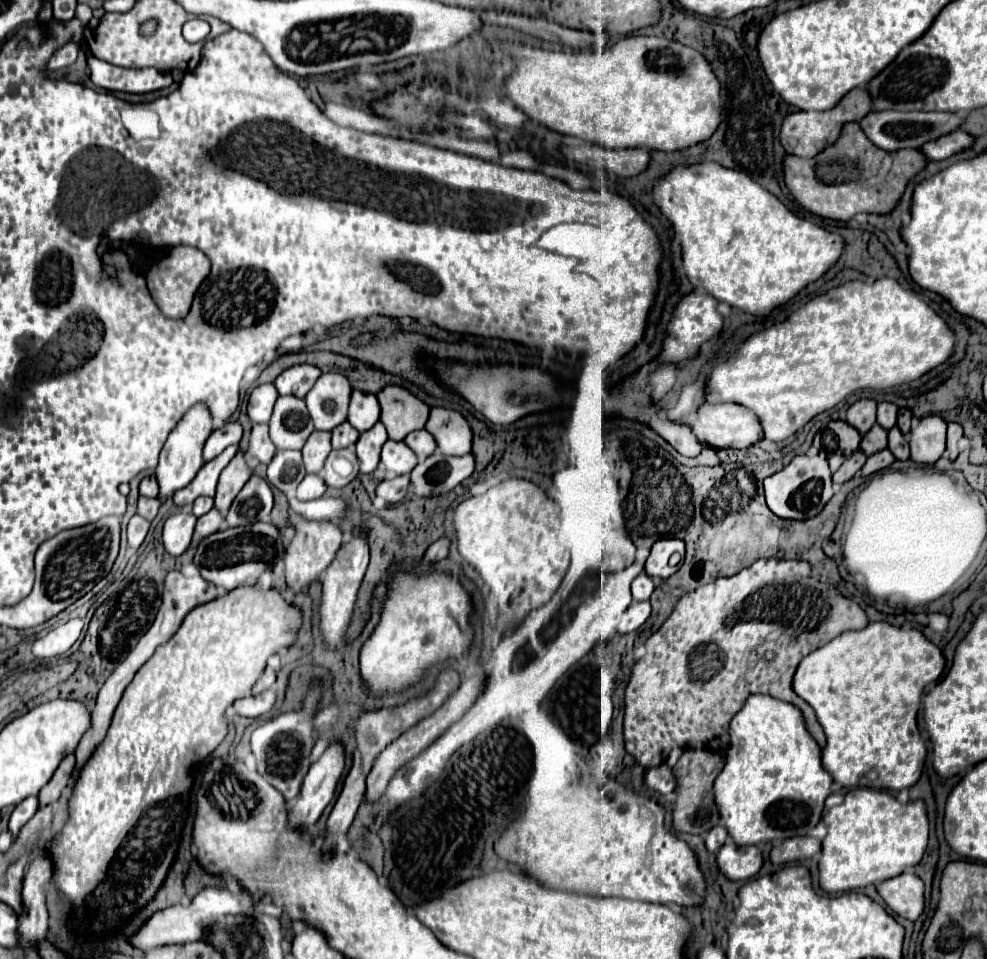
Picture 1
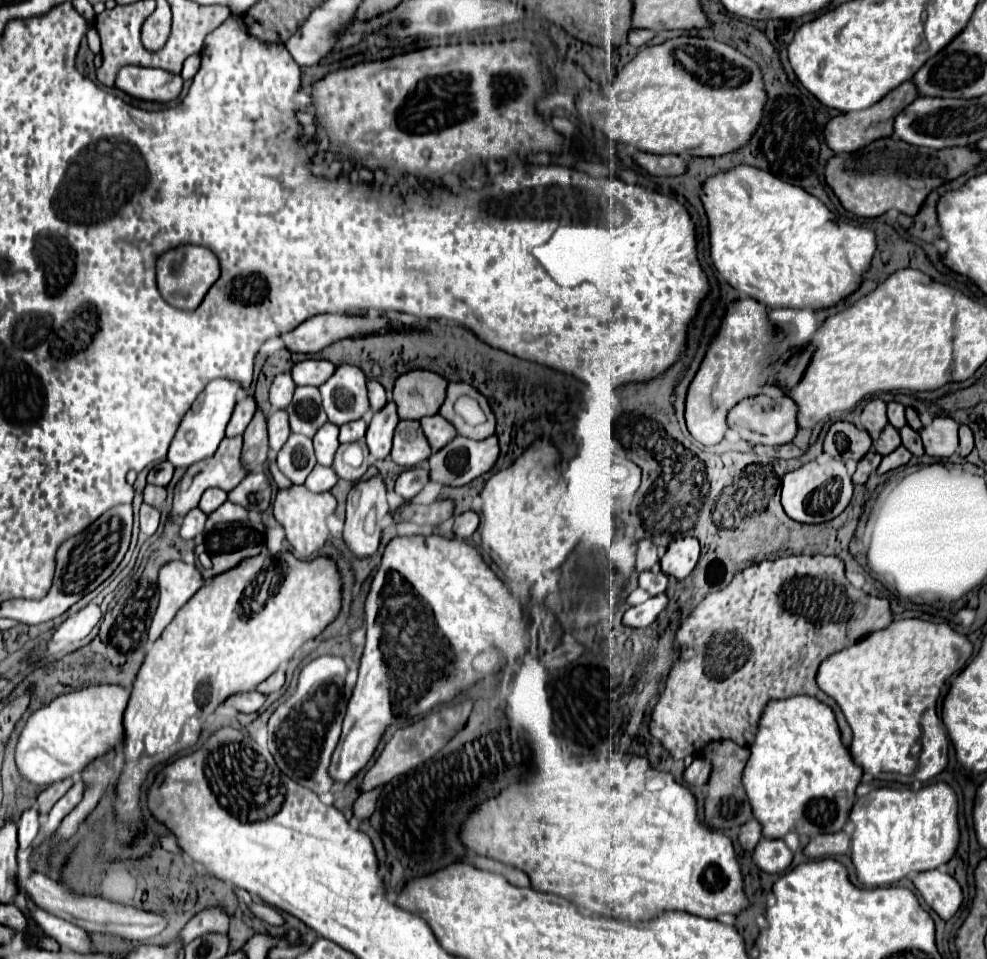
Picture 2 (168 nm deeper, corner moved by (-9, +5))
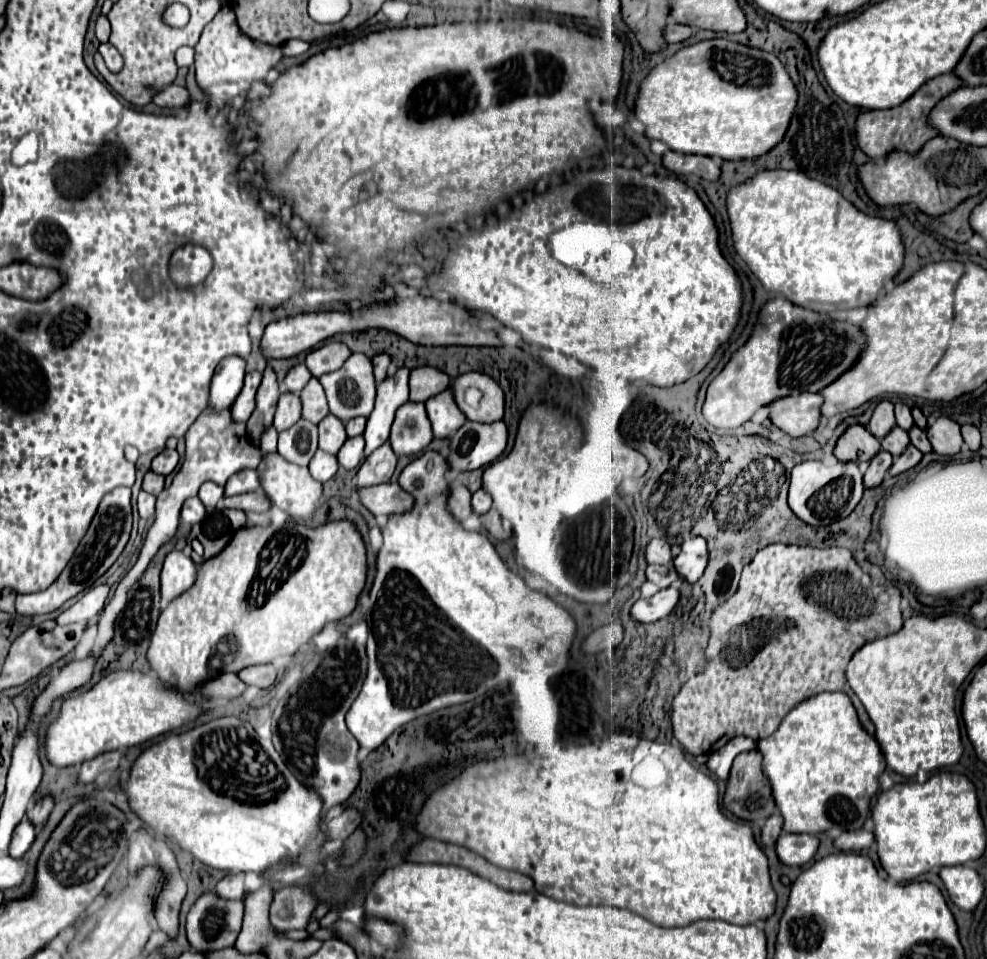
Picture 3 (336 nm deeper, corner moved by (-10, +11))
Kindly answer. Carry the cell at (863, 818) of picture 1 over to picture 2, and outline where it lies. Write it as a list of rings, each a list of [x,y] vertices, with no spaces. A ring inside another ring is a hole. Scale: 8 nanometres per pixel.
[[[946,783],[924,785],[918,791],[882,787],[858,797],[850,821],[856,831],[852,837],[852,861],[858,879],[866,887],[892,885],[908,875],[938,869],[958,851],[958,797]]]

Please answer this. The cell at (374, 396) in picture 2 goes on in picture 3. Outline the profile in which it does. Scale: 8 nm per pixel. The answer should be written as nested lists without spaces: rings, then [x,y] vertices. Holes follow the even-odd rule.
[[[385,353],[373,357],[373,375],[375,375],[375,383],[377,383],[377,385],[387,377],[389,363],[391,363],[391,359],[389,359],[389,355],[385,355]]]

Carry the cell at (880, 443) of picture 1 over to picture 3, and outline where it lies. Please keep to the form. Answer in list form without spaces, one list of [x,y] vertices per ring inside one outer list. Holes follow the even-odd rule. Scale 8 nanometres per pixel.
[[[893,427],[889,431],[889,435],[885,435],[885,439],[881,439],[881,449],[889,451],[893,457],[899,457],[907,445],[909,445],[909,435],[901,427]]]

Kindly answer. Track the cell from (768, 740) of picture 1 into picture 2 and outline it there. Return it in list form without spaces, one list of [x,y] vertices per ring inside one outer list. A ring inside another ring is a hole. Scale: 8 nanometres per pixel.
[[[808,695],[770,701],[760,719],[750,751],[752,755],[742,779],[752,813],[762,823],[764,837],[782,839],[790,831],[814,837],[820,833],[838,833],[846,825],[848,813],[856,801],[856,787],[862,781],[862,773],[852,757],[848,757],[848,749],[842,745],[836,715],[826,703]]]

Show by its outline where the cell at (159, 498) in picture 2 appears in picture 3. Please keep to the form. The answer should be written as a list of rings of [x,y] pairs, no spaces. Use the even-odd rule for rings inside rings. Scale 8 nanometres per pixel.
[[[149,471],[143,479],[143,489],[151,495],[159,495],[163,491],[163,483],[165,483],[165,477],[163,475],[157,475],[153,471]]]

